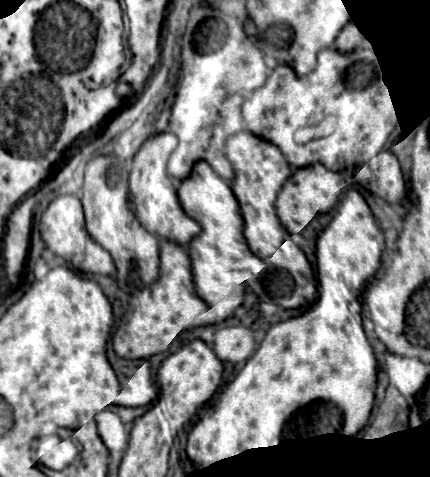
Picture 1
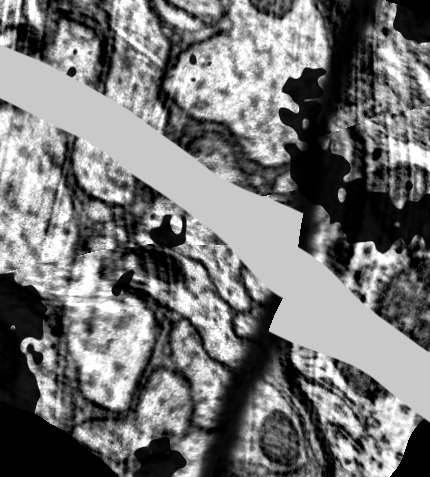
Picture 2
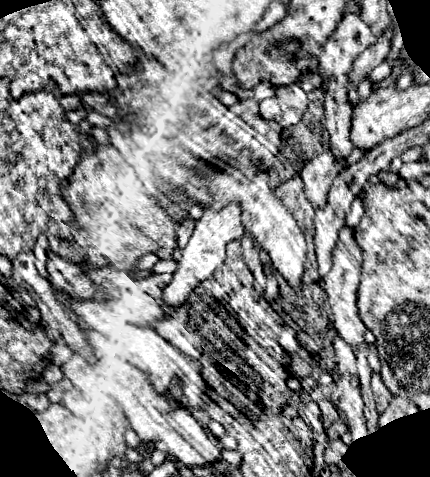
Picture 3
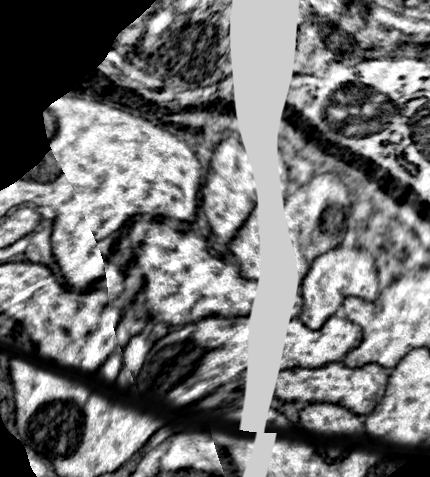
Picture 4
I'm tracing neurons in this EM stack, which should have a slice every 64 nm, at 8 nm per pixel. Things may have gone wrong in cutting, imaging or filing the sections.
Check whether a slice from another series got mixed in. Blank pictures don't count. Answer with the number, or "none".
3

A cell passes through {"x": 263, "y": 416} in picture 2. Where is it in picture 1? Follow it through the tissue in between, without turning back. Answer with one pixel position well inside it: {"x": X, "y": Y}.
{"x": 222, "y": 70}

